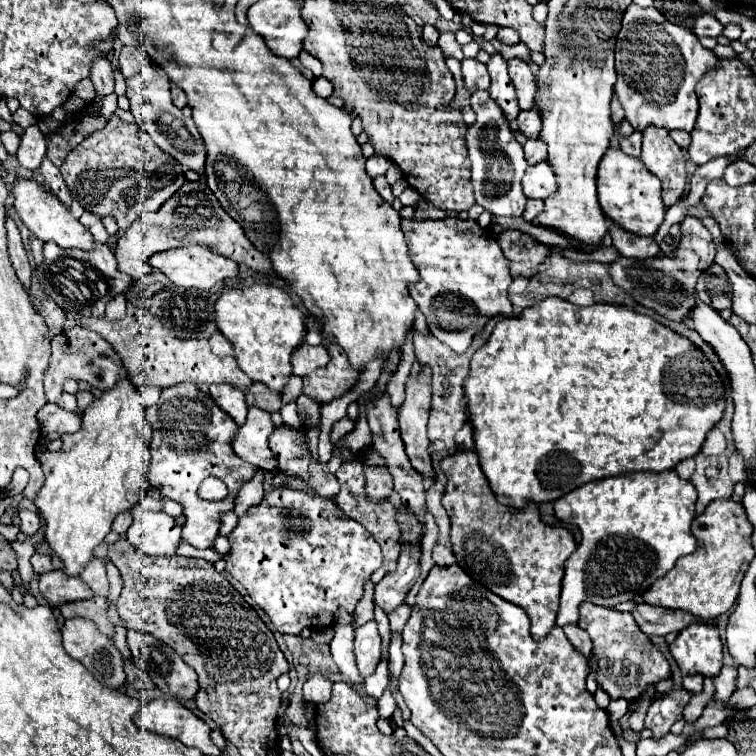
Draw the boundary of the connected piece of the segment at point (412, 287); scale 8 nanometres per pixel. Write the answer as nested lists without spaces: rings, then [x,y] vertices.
[[[445,218],[445,220],[403,220],[401,228],[405,232],[409,258],[419,270],[419,280],[415,284],[409,284],[409,294],[417,302],[419,310],[427,316],[429,332],[447,344],[457,354],[463,354],[473,336],[483,330],[483,326],[491,320],[491,316],[499,314],[511,314],[511,302],[507,298],[507,288],[513,282],[507,258],[503,256],[501,246],[497,240],[483,230],[475,220],[461,220],[461,218]]]

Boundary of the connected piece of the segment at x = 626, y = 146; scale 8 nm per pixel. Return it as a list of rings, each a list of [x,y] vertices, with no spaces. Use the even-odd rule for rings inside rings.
[[[633,132],[627,138],[619,138],[619,144],[621,144],[621,150],[625,154],[631,154],[631,156],[637,158],[641,154],[641,140],[643,140],[643,134],[641,132]]]

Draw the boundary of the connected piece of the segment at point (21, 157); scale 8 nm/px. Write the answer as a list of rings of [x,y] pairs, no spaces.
[[[37,124],[29,126],[23,136],[21,136],[21,144],[19,144],[19,150],[17,150],[17,160],[23,168],[29,168],[29,170],[37,170],[41,160],[45,158],[45,150],[47,144],[45,144],[45,138],[43,138],[43,132],[39,130]]]

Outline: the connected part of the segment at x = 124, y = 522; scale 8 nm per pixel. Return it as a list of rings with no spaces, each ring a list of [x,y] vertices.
[[[121,512],[115,520],[113,520],[113,524],[111,524],[111,530],[115,530],[115,532],[125,532],[127,528],[131,526],[131,512]]]

